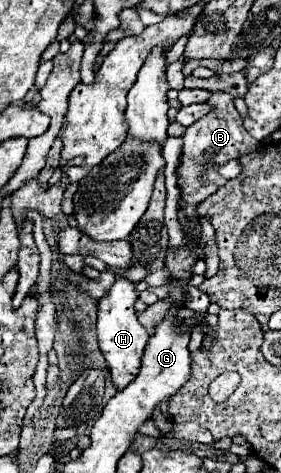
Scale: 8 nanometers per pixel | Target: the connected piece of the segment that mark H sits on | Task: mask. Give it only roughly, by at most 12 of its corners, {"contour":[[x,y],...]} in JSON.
{"contour":[[116,273],[98,301],[98,345],[116,389],[140,369],[150,337],[136,285]]}

